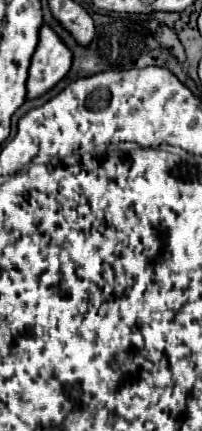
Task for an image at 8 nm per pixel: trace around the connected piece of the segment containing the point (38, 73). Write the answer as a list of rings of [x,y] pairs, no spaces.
[[[45,24],[39,30],[39,44],[31,56],[27,76],[27,100],[39,98],[49,92],[71,68],[71,50],[61,38]]]

